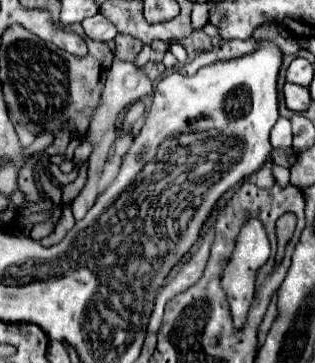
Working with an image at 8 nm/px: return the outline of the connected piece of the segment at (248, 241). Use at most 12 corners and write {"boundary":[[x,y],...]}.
{"boundary":[[251,218],[223,272],[233,320],[241,324],[253,298],[255,270],[269,240]]}

